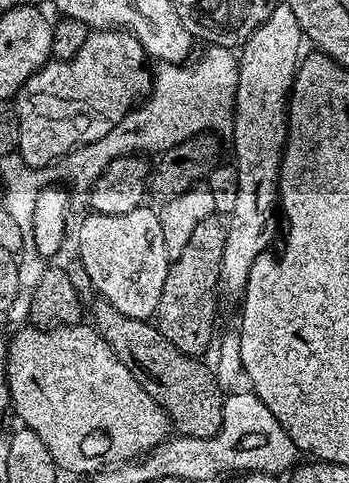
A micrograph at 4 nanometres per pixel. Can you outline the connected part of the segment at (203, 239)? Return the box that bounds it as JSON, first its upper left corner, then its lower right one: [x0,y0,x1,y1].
[155,216,226,358]

